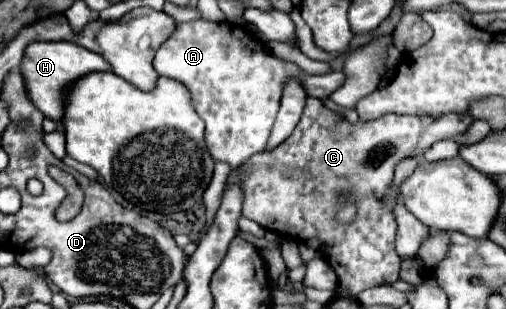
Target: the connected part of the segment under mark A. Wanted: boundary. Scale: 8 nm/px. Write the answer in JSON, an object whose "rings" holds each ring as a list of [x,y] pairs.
{"rings":[[[202,19],[176,25],[174,34],[156,52],[154,68],[160,76],[168,76],[178,82],[184,82],[184,86],[192,94],[194,110],[206,122],[206,142],[208,142],[212,158],[228,162],[232,168],[238,168],[252,154],[262,152],[266,148],[272,124],[276,120],[278,106],[280,106],[282,90],[290,78],[296,78],[298,82],[302,82],[306,94],[314,98],[330,96],[344,82],[342,72],[330,72],[330,74],[320,74],[320,76],[304,74],[296,64],[270,54],[266,46],[262,44],[262,40],[248,28],[223,21],[211,22],[210,30],[209,23]]]}

